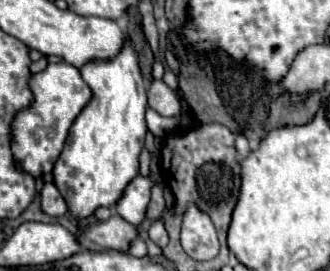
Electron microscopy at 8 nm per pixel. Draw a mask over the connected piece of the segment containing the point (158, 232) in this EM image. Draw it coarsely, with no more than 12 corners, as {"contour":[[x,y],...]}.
{"contour":[[153,222],[149,238],[165,248],[169,242],[163,222]]}

